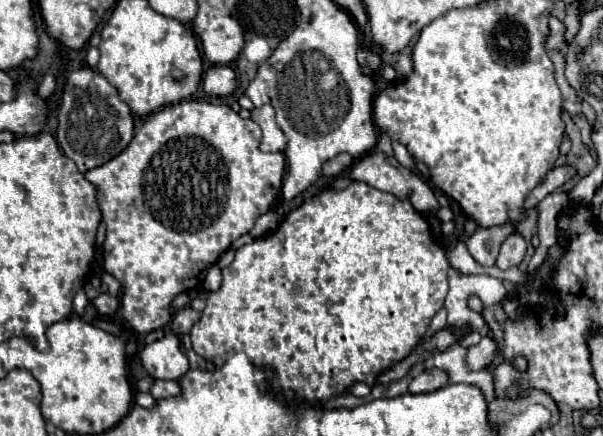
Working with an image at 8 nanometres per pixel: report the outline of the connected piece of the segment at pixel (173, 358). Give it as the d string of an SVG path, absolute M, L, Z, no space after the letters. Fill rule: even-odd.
M165 330L165 338L147 344L141 352L145 370L157 380L181 380L189 372L189 360L179 348L179 340L173 332Z

